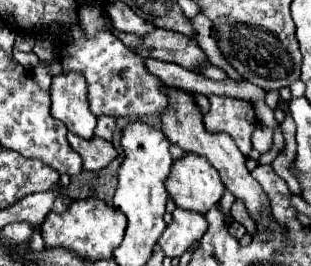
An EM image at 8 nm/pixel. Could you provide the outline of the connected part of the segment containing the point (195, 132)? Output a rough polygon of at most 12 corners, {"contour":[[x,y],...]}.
{"contour":[[170,88],[162,130],[208,158],[250,218],[270,216],[268,196],[228,134],[208,134],[184,90]]}

